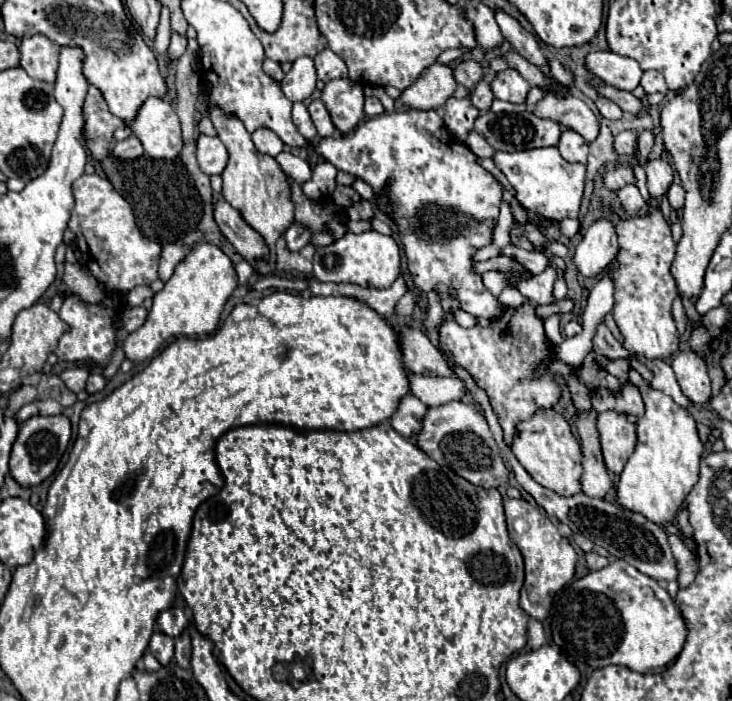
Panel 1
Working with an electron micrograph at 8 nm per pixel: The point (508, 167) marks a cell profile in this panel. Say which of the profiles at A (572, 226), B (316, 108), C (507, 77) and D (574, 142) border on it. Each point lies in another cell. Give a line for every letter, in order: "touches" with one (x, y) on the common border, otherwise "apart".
A: touches (569, 217)
B: apart
C: apart
D: touches (567, 160)

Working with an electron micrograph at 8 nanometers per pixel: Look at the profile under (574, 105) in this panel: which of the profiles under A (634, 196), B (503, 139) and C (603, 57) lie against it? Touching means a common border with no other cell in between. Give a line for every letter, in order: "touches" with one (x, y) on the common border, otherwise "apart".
A: apart
B: touches (546, 118)
C: apart

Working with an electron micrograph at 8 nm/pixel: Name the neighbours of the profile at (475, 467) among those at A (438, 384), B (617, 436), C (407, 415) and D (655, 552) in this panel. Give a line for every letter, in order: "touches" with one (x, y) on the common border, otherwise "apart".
A: touches (446, 402)
B: apart
C: touches (421, 425)
D: touches (507, 465)

